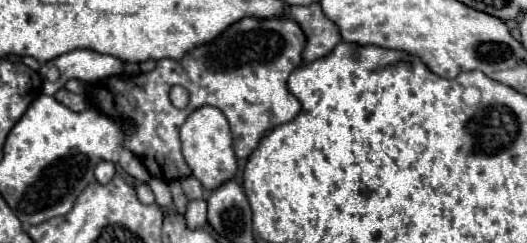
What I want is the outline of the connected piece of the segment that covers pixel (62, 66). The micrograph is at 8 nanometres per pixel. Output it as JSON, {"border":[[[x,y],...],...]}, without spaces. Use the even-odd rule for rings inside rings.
{"border":[[[74,50],[74,52],[62,54],[46,64],[42,64],[42,68],[40,68],[42,92],[48,96],[54,96],[72,78],[88,82],[88,84],[96,84],[100,80],[118,76],[122,72],[124,72],[124,64],[114,56],[98,54],[94,50]],[[50,68],[58,70],[56,80],[48,78]]]}

